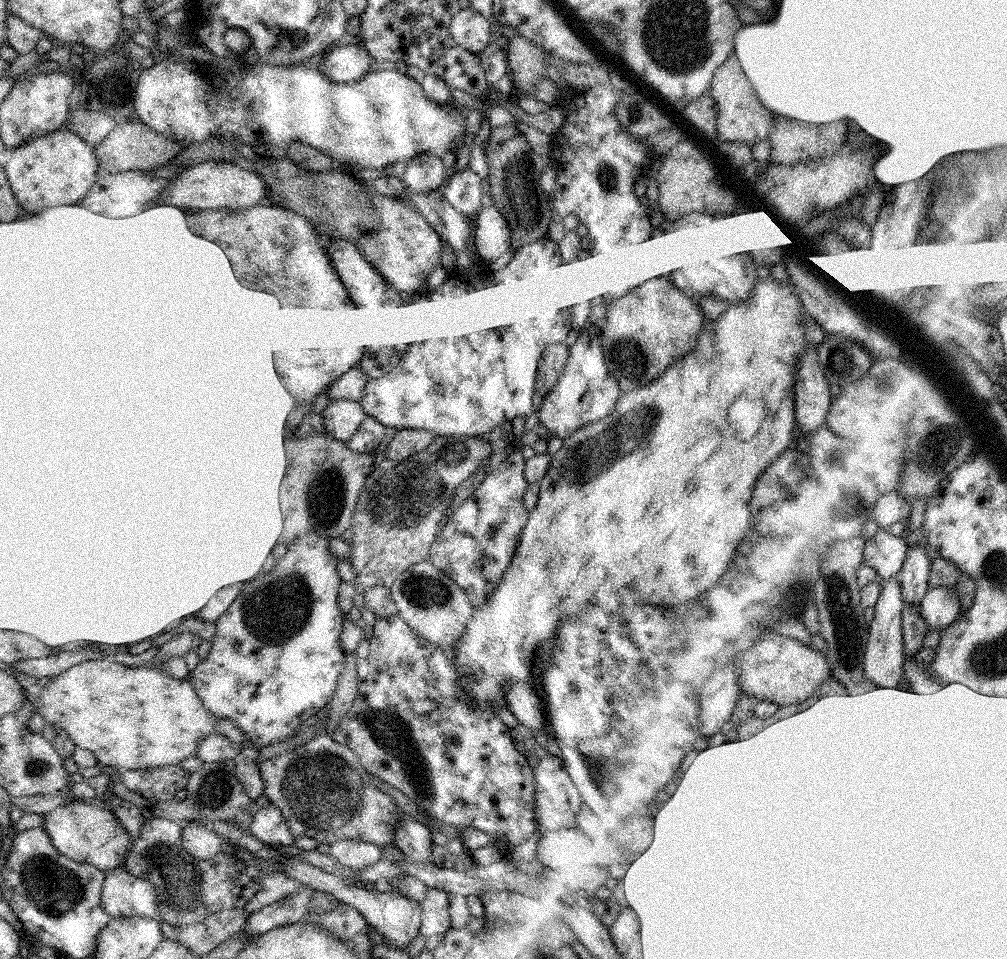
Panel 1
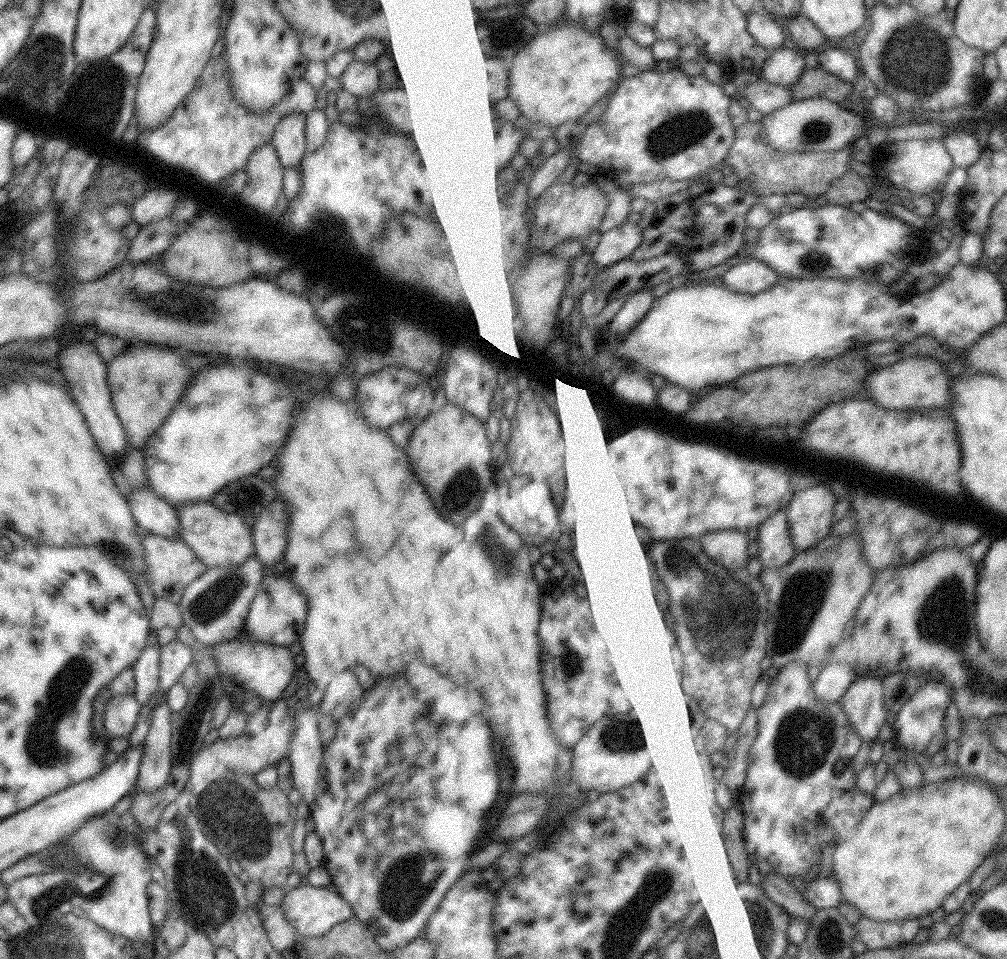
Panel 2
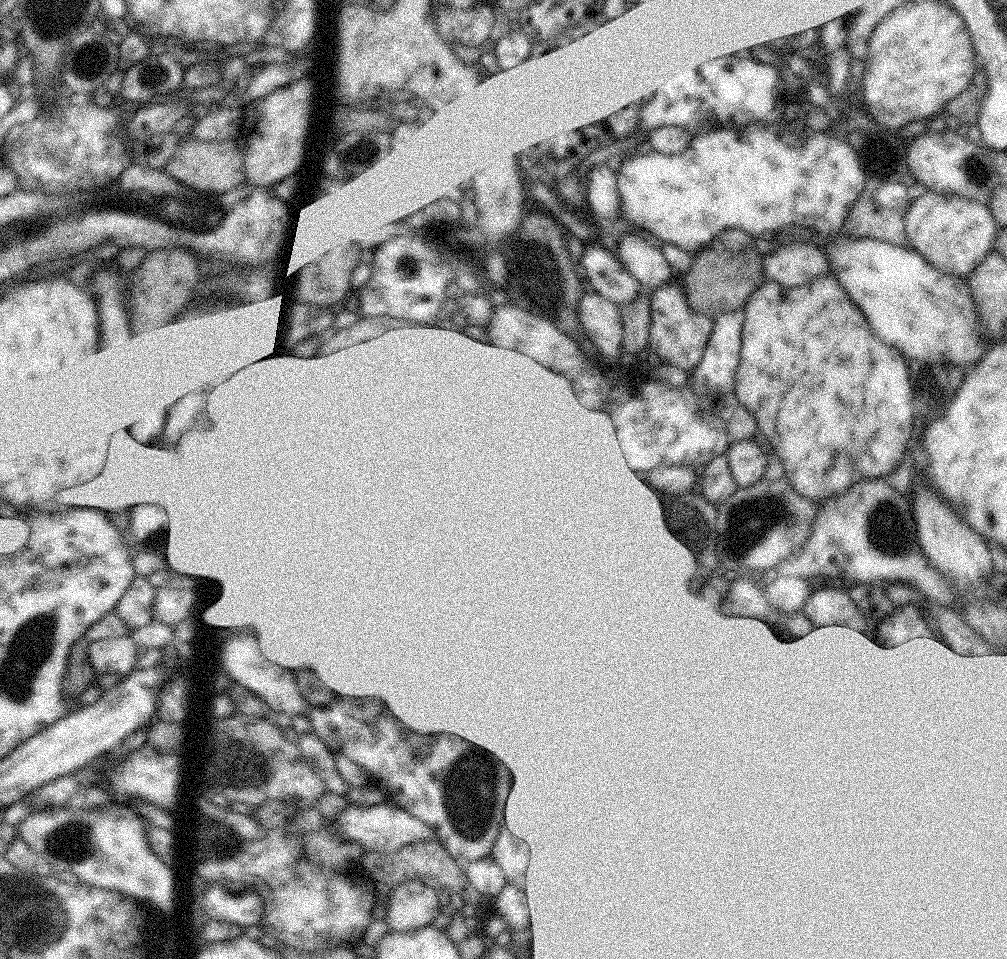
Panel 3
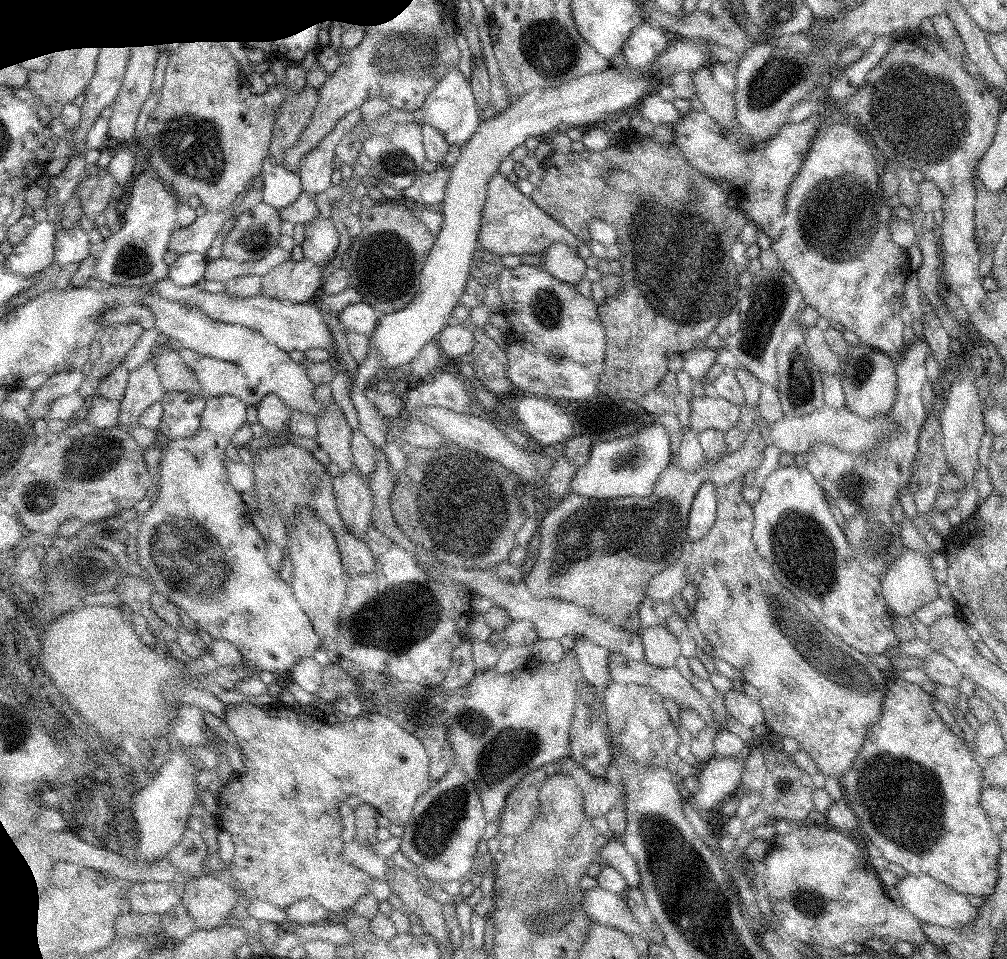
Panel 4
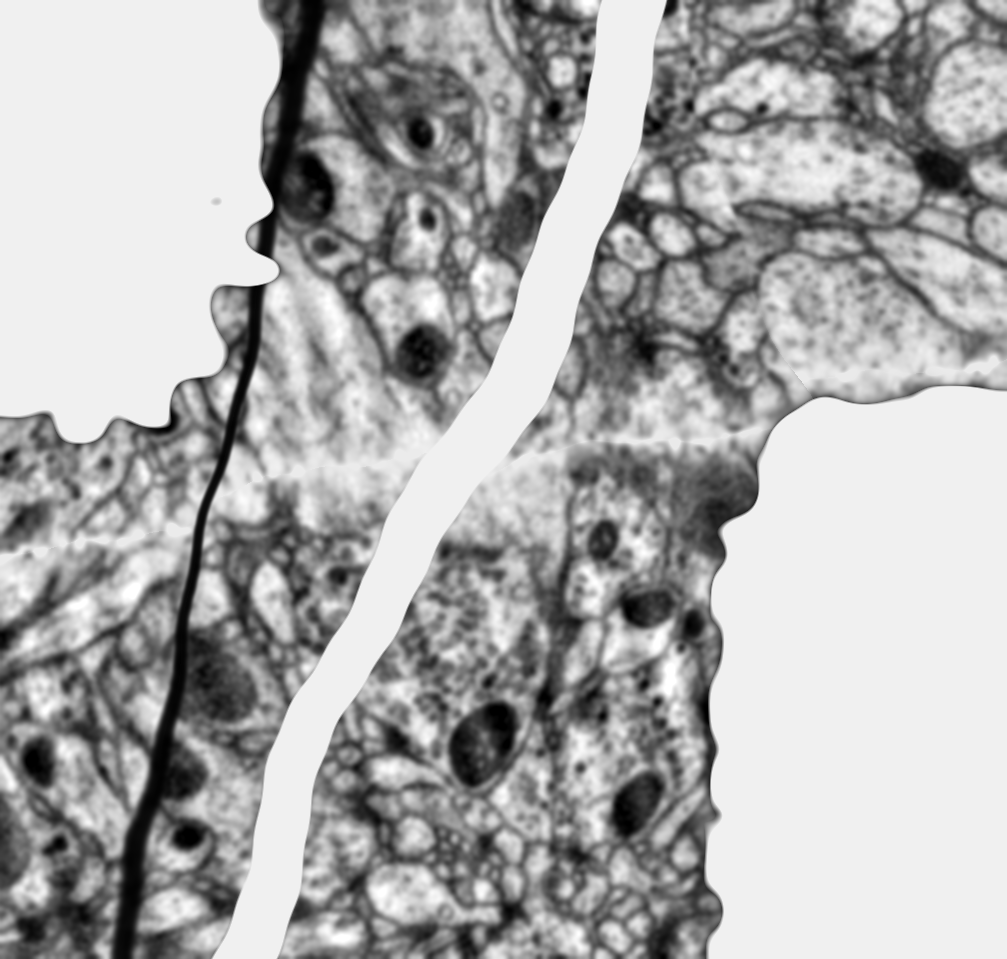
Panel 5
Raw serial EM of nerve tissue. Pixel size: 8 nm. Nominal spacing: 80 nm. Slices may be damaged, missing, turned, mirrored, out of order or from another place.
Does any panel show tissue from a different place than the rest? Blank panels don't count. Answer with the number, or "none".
4

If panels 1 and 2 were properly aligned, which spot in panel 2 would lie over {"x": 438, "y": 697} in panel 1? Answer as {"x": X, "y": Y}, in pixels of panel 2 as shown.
{"x": 609, "y": 839}

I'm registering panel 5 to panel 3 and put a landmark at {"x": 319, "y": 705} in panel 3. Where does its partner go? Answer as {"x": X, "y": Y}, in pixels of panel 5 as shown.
{"x": 310, "y": 645}

